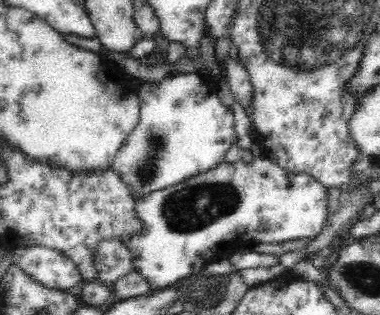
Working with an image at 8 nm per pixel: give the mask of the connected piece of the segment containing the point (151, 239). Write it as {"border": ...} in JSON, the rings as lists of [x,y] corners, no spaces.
{"border":[[[264,155],[254,158],[251,163],[244,163],[242,159],[231,163],[222,161],[202,174],[138,199],[134,213],[142,221],[142,230],[128,238],[123,235],[121,242],[130,251],[136,272],[158,290],[192,273],[203,272],[210,262],[229,258],[236,249],[250,244],[280,244],[297,238],[314,240],[326,220],[327,190],[309,174],[292,174]]]}

